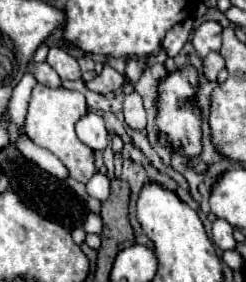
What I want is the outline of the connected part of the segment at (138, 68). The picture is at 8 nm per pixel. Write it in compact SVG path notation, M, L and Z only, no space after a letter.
M131 57L131 58L126 58L125 62L126 62L125 76L128 79L128 82L132 86L135 86L144 71L145 60L140 60Z

